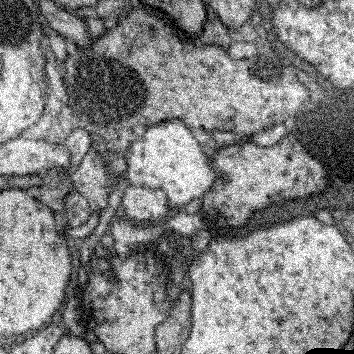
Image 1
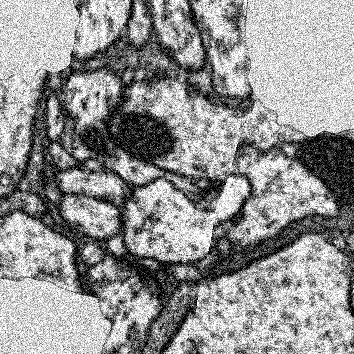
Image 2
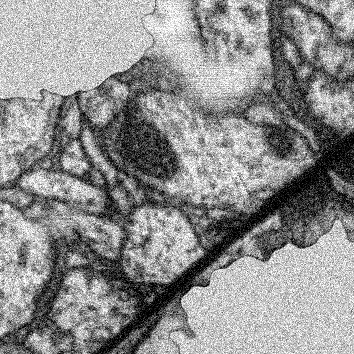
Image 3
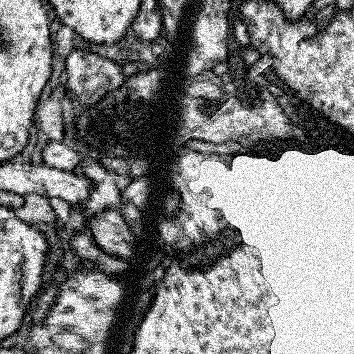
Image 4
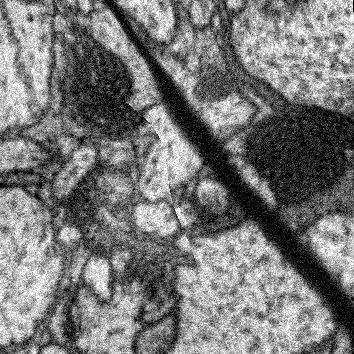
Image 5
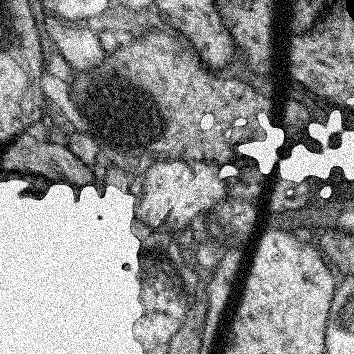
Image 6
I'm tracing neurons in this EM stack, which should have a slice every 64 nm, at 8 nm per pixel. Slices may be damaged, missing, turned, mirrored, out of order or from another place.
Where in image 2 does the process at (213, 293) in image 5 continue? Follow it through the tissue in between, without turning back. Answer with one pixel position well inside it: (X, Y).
(286, 314)

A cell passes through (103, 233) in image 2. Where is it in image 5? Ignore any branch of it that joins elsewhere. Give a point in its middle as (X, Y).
(157, 220)

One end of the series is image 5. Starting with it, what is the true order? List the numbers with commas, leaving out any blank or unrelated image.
5, 1, 6, 4, 3, 2

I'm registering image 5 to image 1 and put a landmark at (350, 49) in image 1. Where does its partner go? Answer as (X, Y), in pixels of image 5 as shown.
(304, 70)

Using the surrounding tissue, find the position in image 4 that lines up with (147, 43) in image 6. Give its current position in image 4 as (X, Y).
(157, 64)

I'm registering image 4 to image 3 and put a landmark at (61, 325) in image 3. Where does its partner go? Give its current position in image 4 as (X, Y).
(68, 330)

